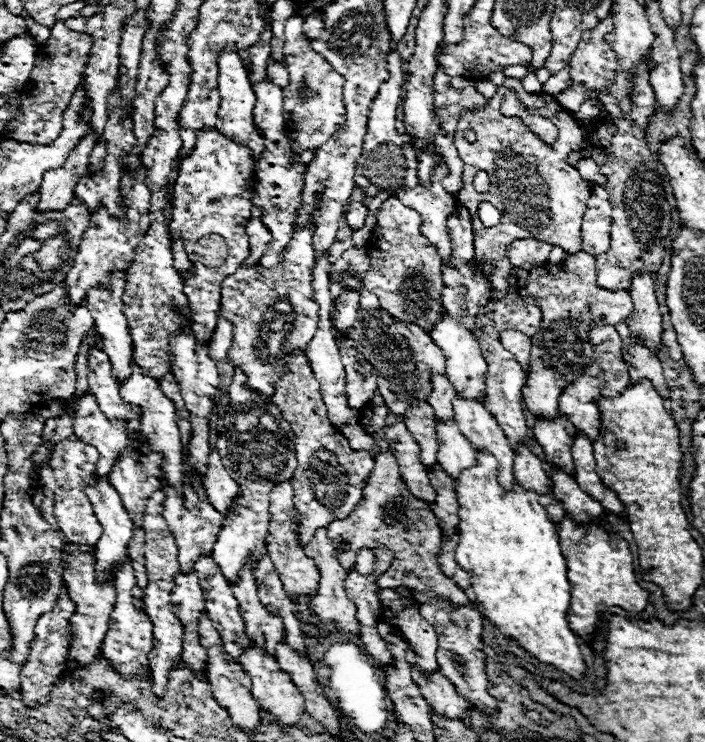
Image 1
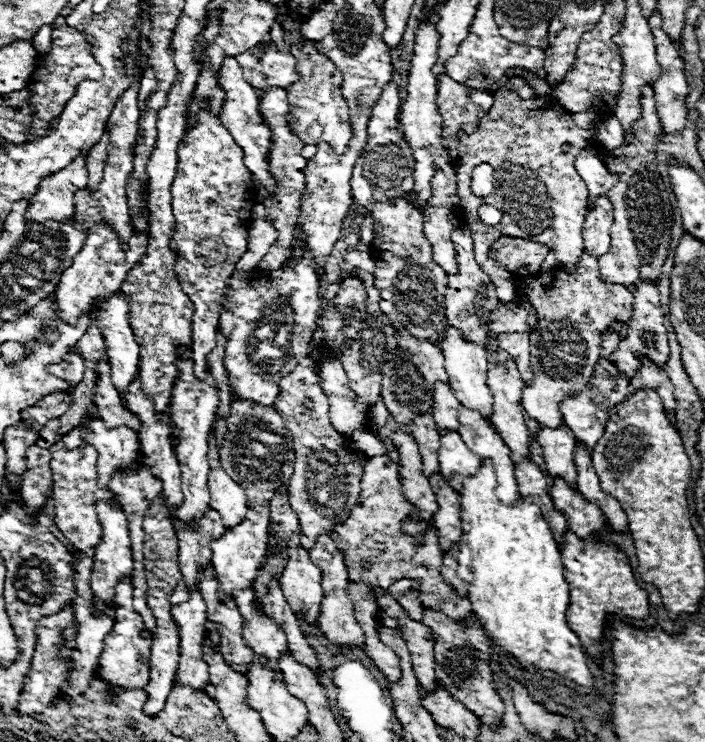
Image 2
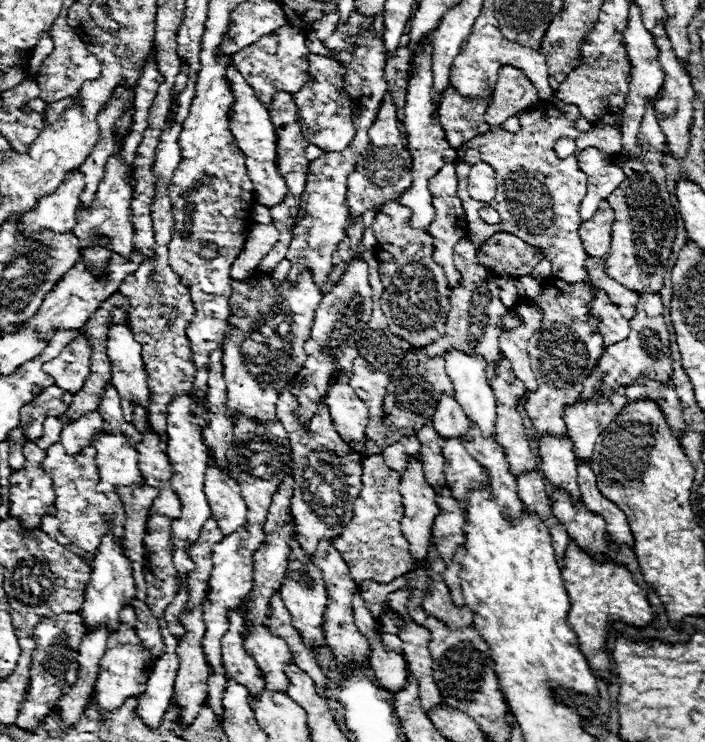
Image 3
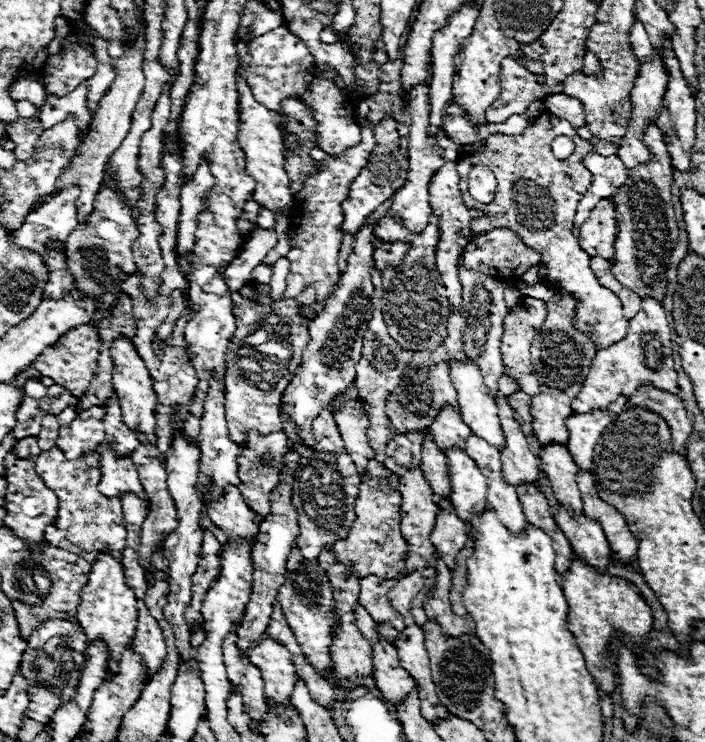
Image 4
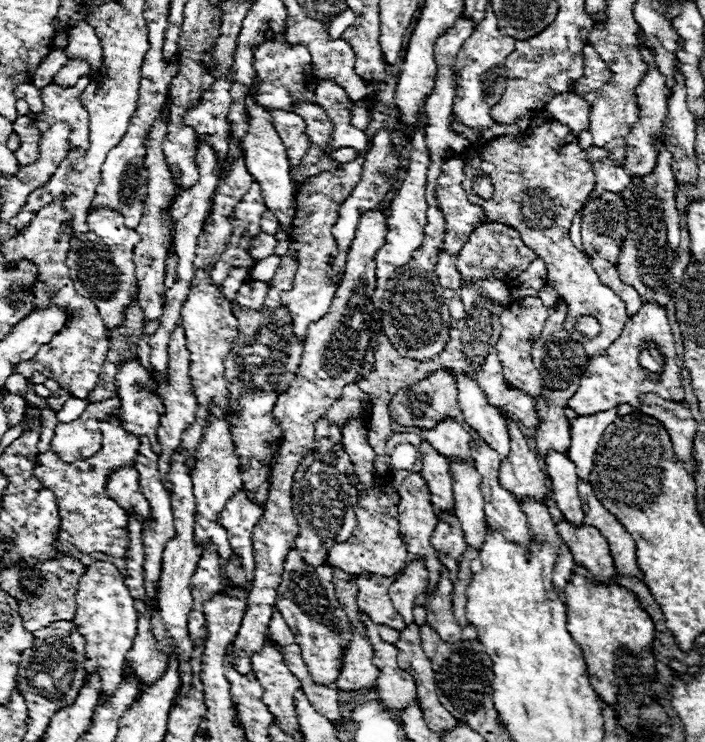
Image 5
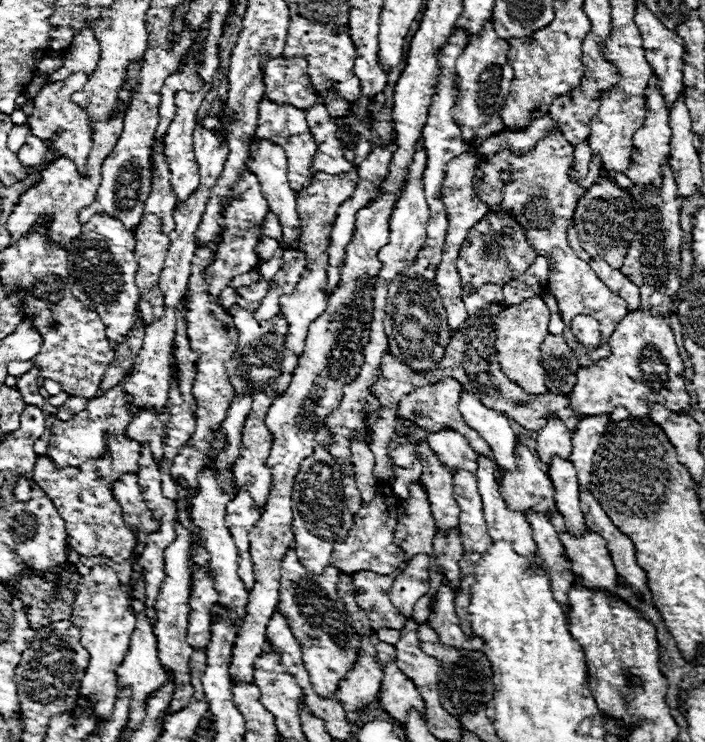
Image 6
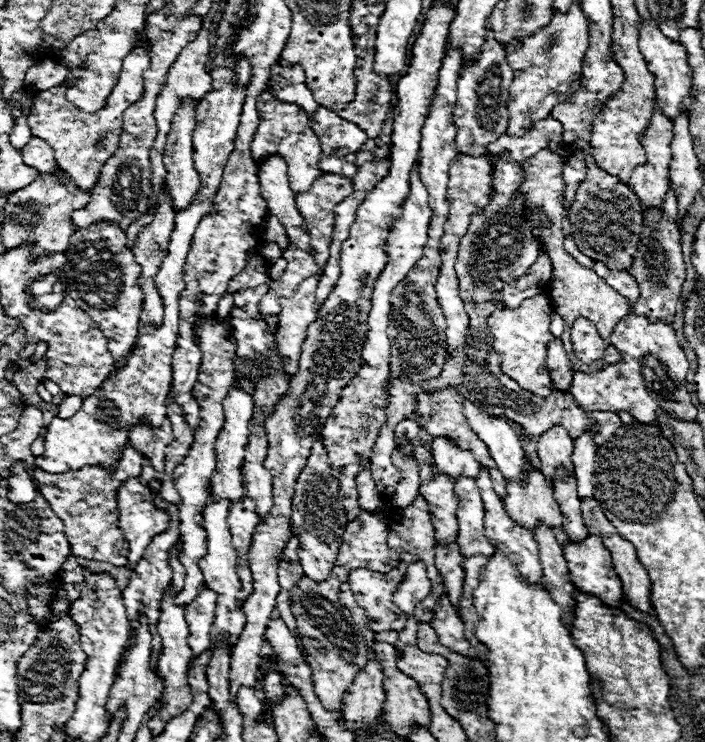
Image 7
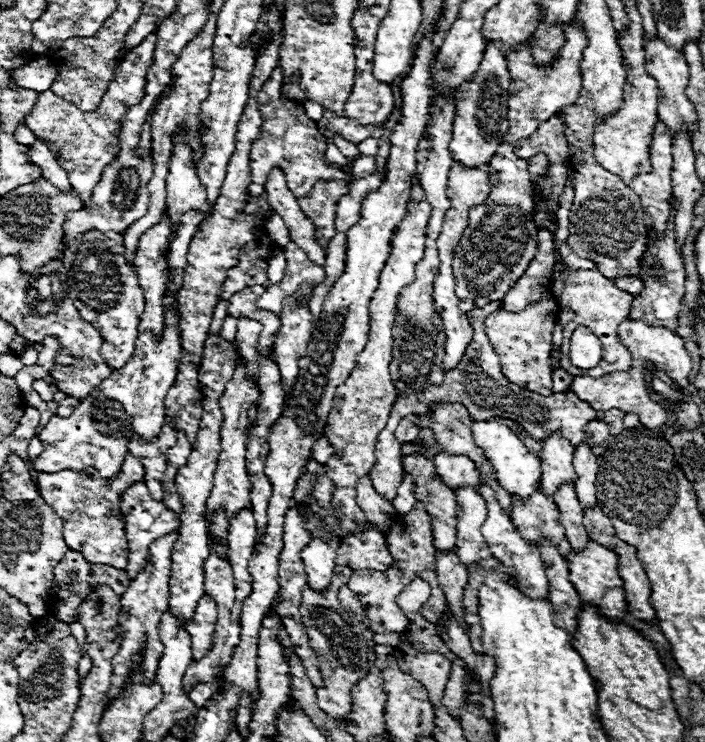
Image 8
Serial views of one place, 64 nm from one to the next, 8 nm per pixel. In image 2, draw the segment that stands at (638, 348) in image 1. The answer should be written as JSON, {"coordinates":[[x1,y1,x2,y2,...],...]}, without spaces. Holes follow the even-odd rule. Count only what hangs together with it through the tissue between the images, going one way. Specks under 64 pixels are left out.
{"coordinates":[[640,356,642,368,630,378,630,386,628,386,628,394,632,394,634,390,640,388,654,388,654,392,660,396,668,418,674,422,674,408,676,408,676,400,674,400,674,386,670,384,668,376,646,356]]}

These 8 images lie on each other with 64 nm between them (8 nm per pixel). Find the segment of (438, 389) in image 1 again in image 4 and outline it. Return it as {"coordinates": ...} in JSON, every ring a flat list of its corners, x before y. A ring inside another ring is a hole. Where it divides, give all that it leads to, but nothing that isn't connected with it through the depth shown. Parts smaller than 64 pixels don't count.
{"coordinates":[[450,404,438,412,436,420,432,422,432,426,428,430,432,432,440,450,448,450,452,446,460,446,464,450,466,438,468,438,468,434,472,434,472,430,468,428,468,424,464,424,458,410]]}

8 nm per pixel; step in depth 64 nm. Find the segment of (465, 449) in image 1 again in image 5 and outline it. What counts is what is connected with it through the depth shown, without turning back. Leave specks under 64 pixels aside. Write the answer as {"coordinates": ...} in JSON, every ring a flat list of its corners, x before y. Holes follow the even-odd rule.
{"coordinates":[[450,462,452,484,454,484,454,512,464,528,466,544,480,550,486,538,484,524,484,494,480,490,482,476,466,462]]}

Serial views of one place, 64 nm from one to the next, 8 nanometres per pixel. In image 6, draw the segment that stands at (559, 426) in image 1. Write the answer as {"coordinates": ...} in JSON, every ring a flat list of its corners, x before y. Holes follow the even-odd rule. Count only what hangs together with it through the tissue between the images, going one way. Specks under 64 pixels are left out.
{"coordinates":[[554,456,548,468,548,476,554,484,554,500,558,506,558,512,564,516,566,530,574,536,580,536,586,530,584,514,580,510,578,500,578,478,576,468,570,464,570,460,564,460,560,456]]}

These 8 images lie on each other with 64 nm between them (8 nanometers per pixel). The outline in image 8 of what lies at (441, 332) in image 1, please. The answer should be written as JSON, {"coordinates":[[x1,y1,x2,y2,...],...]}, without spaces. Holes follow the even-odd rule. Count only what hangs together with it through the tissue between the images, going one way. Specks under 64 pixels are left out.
{"coordinates":[[472,420,472,432,476,436,476,444,480,444,480,448,484,448,484,454,488,456,492,468,496,470,496,478,500,482,502,488,508,490,508,494,518,494,522,496,530,496,536,488,536,484,540,482,540,458,536,458,532,452,528,452,528,448,524,446,524,442,506,426,500,424,498,420]]}

